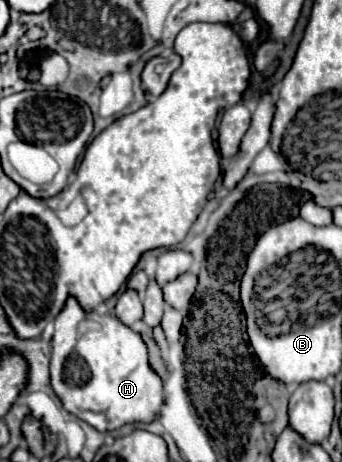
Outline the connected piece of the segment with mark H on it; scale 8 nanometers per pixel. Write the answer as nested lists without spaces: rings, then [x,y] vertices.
[[[69,296],[65,306],[55,318],[55,334],[51,346],[53,346],[51,386],[59,396],[59,400],[63,402],[63,408],[73,416],[77,416],[79,420],[91,424],[99,432],[107,432],[135,422],[149,424],[159,416],[165,404],[163,380],[149,364],[147,344],[143,342],[141,334],[125,326],[117,316],[85,310],[77,302],[77,298]]]

